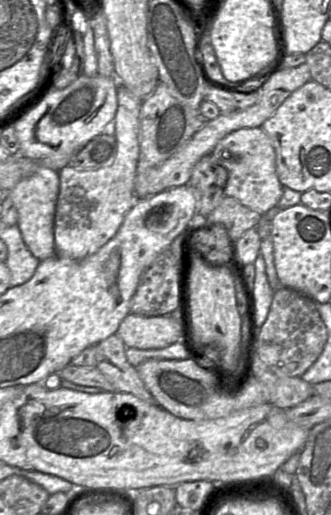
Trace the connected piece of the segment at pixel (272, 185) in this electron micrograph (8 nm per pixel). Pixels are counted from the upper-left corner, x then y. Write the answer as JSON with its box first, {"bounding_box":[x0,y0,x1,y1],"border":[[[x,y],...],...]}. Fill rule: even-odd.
{"bounding_box":[211,127,283,215],"border":[[[262,127],[242,128],[221,139],[211,153],[215,163],[228,174],[224,195],[233,197],[245,207],[264,215],[277,205],[283,185],[276,174],[276,153],[272,141]]]}

